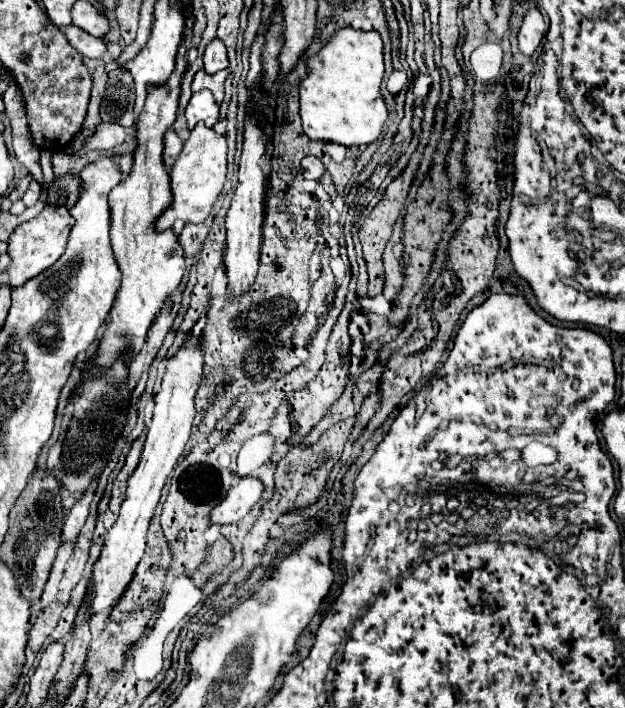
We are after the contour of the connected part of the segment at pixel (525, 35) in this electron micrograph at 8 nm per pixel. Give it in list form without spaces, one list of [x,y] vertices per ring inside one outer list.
[[[538,8],[528,10],[524,16],[524,22],[522,22],[522,28],[518,32],[520,52],[526,56],[532,56],[538,50],[538,46],[542,44],[546,32],[548,32],[548,26],[546,26],[540,10]]]

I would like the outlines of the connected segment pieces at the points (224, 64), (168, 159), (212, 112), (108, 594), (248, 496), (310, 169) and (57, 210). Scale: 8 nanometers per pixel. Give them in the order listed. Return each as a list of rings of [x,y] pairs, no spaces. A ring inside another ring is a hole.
[[[214,38],[204,50],[204,70],[208,74],[214,74],[224,68],[228,68],[228,54],[226,54],[224,42],[220,38]]]
[[[170,128],[170,130],[166,132],[166,140],[164,140],[164,166],[166,166],[168,170],[172,170],[172,164],[176,162],[176,156],[180,156],[182,144],[184,144],[184,142],[178,138],[178,134]]]
[[[200,90],[200,92],[192,94],[192,98],[186,106],[186,120],[188,120],[190,130],[198,122],[204,122],[208,128],[212,128],[220,120],[220,104],[214,100],[212,92]]]
[[[188,332],[184,336],[184,344],[180,346],[180,350],[166,364],[166,374],[162,378],[160,392],[154,398],[154,402],[156,402],[154,416],[150,422],[150,430],[146,436],[140,464],[128,480],[126,500],[122,502],[118,520],[104,536],[104,548],[102,548],[100,560],[94,566],[92,586],[88,588],[92,592],[92,602],[90,602],[92,614],[106,610],[124,594],[124,590],[130,584],[130,580],[134,578],[134,570],[146,550],[146,532],[148,532],[148,524],[154,514],[154,508],[160,500],[160,490],[166,482],[166,476],[176,466],[178,456],[182,454],[182,450],[190,438],[192,420],[196,416],[194,396],[202,382],[202,364],[204,364],[204,354],[200,352],[200,340],[202,340],[200,336],[194,336],[192,332]]]
[[[240,478],[226,494],[226,498],[210,512],[212,524],[232,524],[244,518],[252,506],[262,498],[264,484],[260,478]]]
[[[306,156],[302,160],[302,176],[306,180],[320,180],[322,174],[324,174],[324,164],[316,156]]]
[[[46,206],[40,216],[32,218],[30,222],[20,224],[8,240],[8,254],[12,256],[12,264],[8,266],[10,286],[20,286],[26,280],[48,270],[64,254],[72,224],[74,224],[74,220],[66,206]]]

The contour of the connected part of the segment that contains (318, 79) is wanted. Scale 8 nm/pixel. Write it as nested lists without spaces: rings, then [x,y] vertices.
[[[354,28],[338,30],[332,40],[308,60],[308,76],[300,82],[300,118],[302,128],[310,140],[336,142],[342,146],[362,146],[372,144],[380,138],[382,126],[386,124],[390,112],[380,92],[384,78],[384,42],[376,30],[360,32]]]

